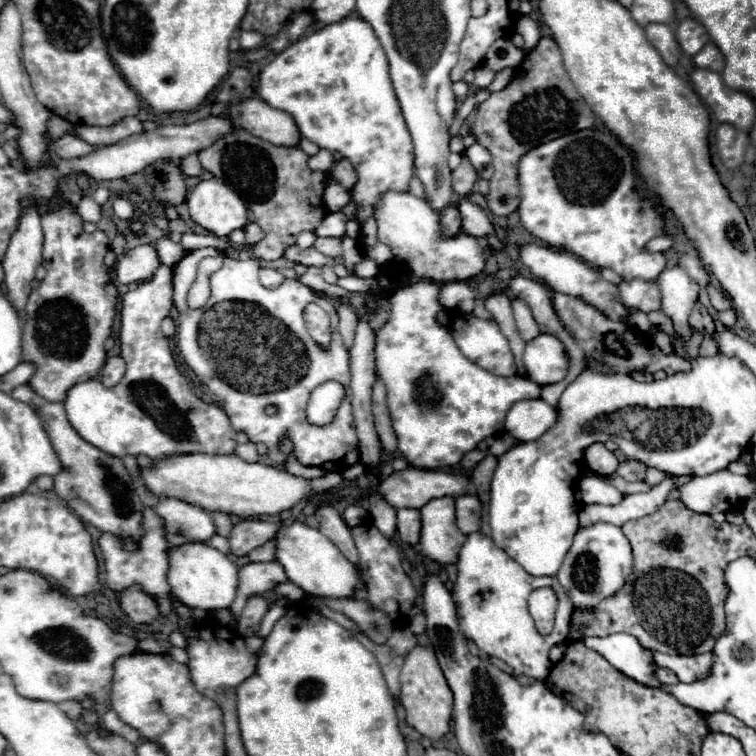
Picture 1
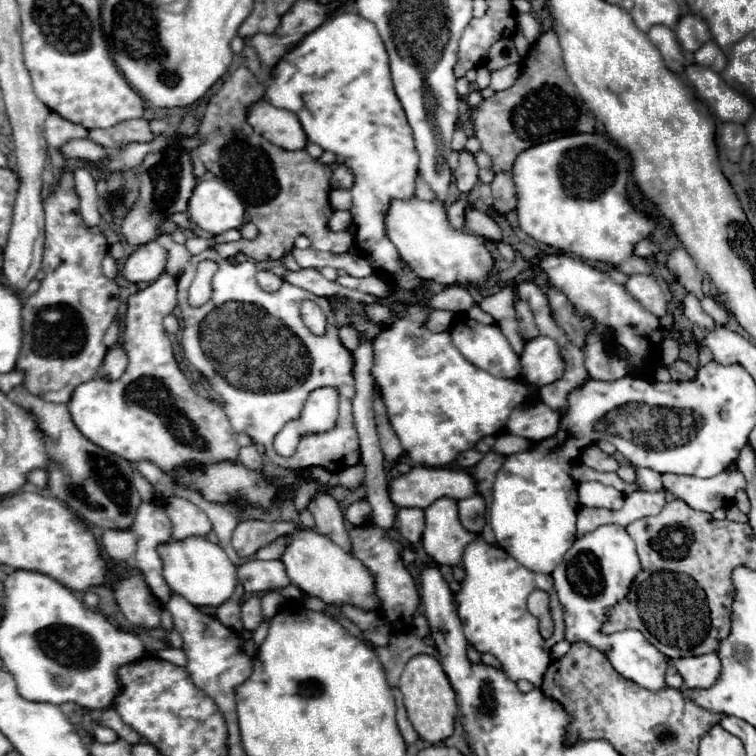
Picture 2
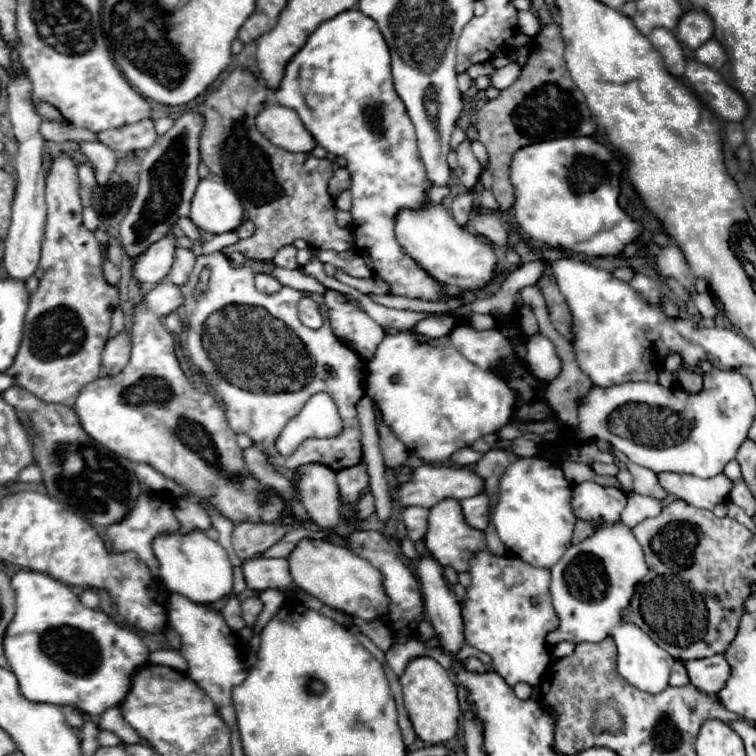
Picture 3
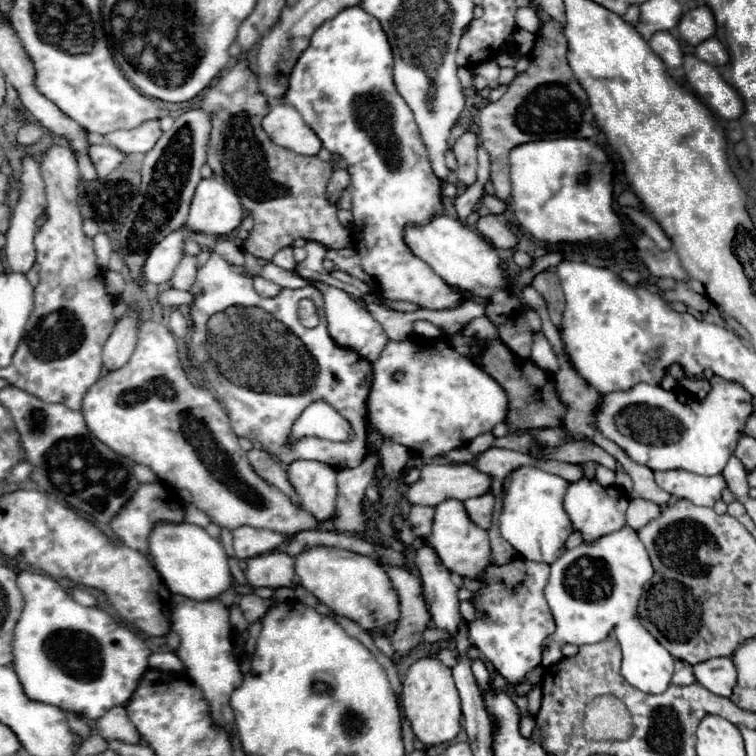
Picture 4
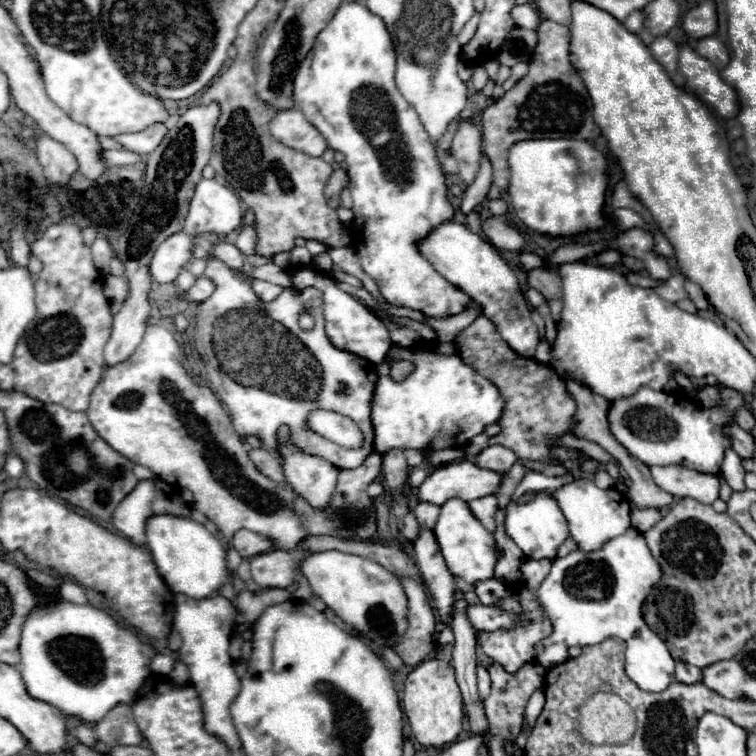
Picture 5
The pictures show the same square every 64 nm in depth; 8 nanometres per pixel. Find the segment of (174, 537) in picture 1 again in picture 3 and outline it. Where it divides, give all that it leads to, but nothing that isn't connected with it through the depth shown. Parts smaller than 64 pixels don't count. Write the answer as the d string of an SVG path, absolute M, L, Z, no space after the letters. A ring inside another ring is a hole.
M178 498L176 500L174 514L180 520L180 532L208 530L210 524L212 524L210 516L206 514L206 510L200 508L194 500L188 500L188 498Z

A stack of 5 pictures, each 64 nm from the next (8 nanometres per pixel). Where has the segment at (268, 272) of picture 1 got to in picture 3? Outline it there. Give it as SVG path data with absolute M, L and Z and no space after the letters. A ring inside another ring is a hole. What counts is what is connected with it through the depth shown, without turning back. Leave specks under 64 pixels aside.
M256 274L256 288L264 294L274 294L282 288L282 284L274 280L270 274Z

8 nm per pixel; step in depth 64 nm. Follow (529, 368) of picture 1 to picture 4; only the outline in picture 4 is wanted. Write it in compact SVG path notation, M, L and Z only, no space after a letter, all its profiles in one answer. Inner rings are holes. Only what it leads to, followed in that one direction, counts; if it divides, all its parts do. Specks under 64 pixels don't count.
M534 334L534 344L532 344L532 362L538 366L544 366L544 370L552 370L552 374L558 370L558 358L550 346L550 342L544 338L544 334Z

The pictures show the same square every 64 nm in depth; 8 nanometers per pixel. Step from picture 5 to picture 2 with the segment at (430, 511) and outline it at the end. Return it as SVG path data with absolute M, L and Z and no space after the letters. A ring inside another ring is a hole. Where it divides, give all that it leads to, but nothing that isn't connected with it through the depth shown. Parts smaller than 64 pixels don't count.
M402 508L398 512L400 534L410 542L416 544L424 532L424 510L422 508Z

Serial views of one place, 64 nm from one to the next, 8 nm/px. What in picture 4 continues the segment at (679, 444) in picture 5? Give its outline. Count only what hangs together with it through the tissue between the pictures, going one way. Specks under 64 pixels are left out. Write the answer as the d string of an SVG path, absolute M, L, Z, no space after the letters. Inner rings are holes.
M714 376L710 384L712 394L706 400L692 400L680 392L668 392L650 384L636 384L632 390L606 394L600 410L596 410L596 426L634 462L652 470L720 474L734 454L736 438L744 430L744 418L752 414L752 396L736 382L724 382L724 378Z

